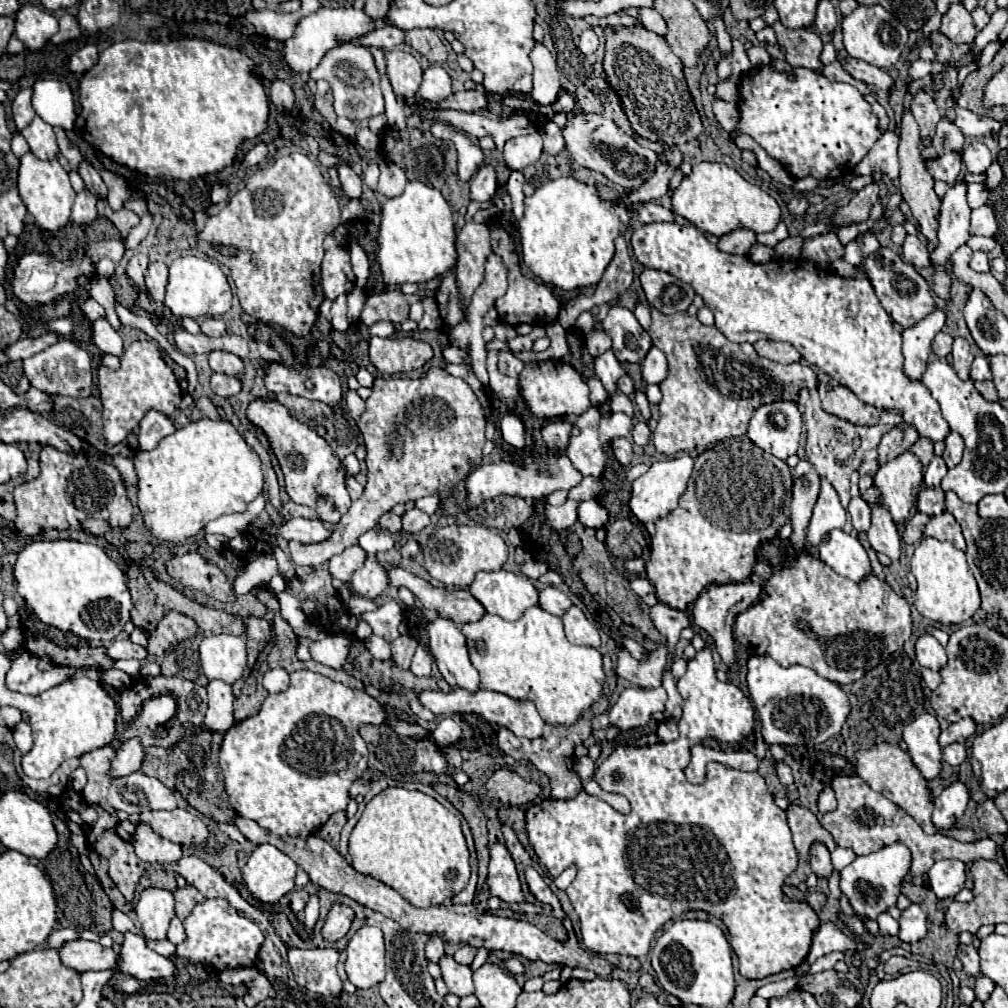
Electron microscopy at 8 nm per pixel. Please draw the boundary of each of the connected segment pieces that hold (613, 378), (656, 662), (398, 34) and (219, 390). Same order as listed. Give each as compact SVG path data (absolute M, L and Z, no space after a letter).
M605 351L601 353L599 357L593 359L593 369L595 369L595 375L601 379L601 383L605 385L605 389L609 391L609 395L613 395L617 391L617 379L625 373L621 363L615 359L613 351Z
M659 645L657 651L649 653L647 661L633 659L627 653L627 649L619 649L617 657L619 657L619 663L617 663L615 673L619 677L625 677L625 679L642 689L661 687L665 665L667 665L667 649L665 649L665 645Z
M385 27L385 29L375 29L373 33L367 33L365 37L361 37L357 43L369 47L381 47L381 49L393 49L393 47L401 47L405 45L405 33L397 27Z
M213 373L211 389L219 397L233 397L233 395L237 395L241 391L241 381L237 377L227 377L223 373Z

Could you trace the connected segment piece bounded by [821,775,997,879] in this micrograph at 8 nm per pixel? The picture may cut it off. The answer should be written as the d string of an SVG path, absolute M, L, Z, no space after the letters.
M859 775L835 777L831 787L837 795L837 809L825 813L821 823L835 837L835 843L839 847L855 851L855 855L867 855L885 845L899 841L909 847L911 857L913 857L911 869L907 873L909 879L925 875L931 869L931 865L939 859L959 859L963 863L969 863L973 859L995 859L997 843L993 839L985 837L977 843L961 843L961 841L941 834L928 835L917 825L913 817L909 817L901 807L891 803L881 793L873 791Z

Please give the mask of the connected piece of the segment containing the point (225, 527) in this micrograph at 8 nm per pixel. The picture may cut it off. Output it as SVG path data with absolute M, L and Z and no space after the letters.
M259 495L245 513L233 513L233 515L225 515L217 521L211 521L207 527L205 527L205 533L223 533L227 535L229 539L233 539L237 533L243 533L245 527L265 509L265 495Z

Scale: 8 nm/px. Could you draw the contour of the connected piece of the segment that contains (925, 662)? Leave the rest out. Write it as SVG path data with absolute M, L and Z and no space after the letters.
M933 635L919 637L915 649L917 649L917 661L921 663L921 667L939 671L939 669L943 669L947 665L945 647L941 647L941 643Z

